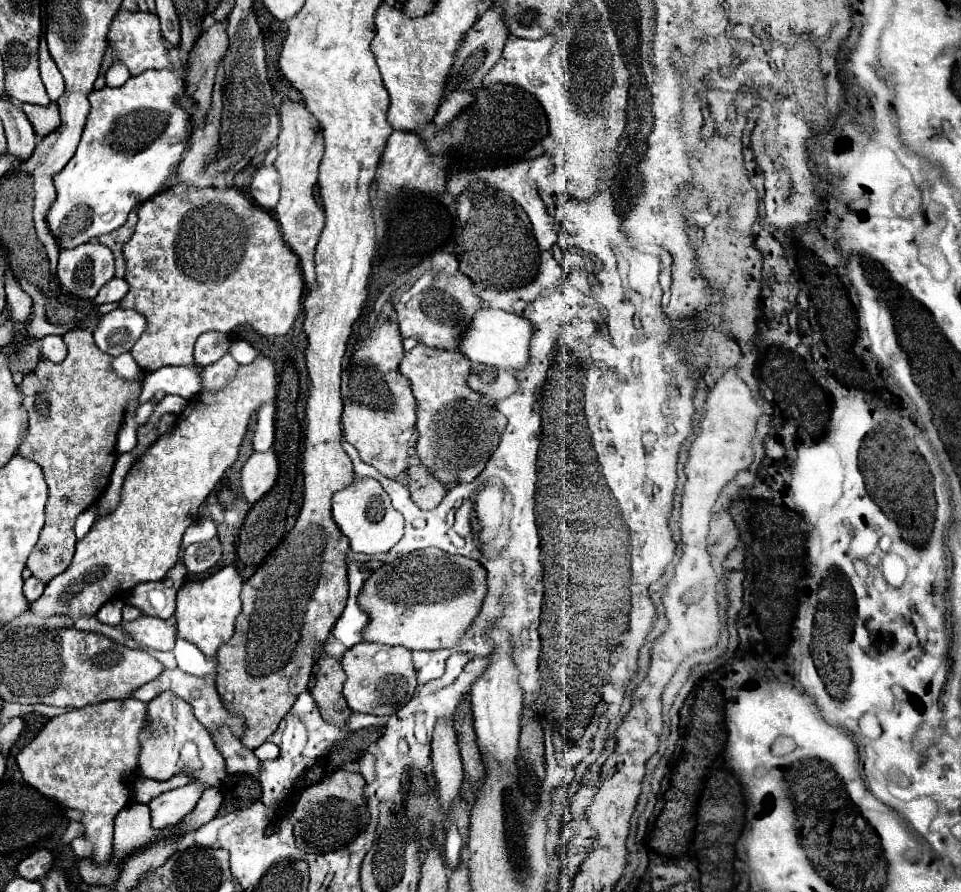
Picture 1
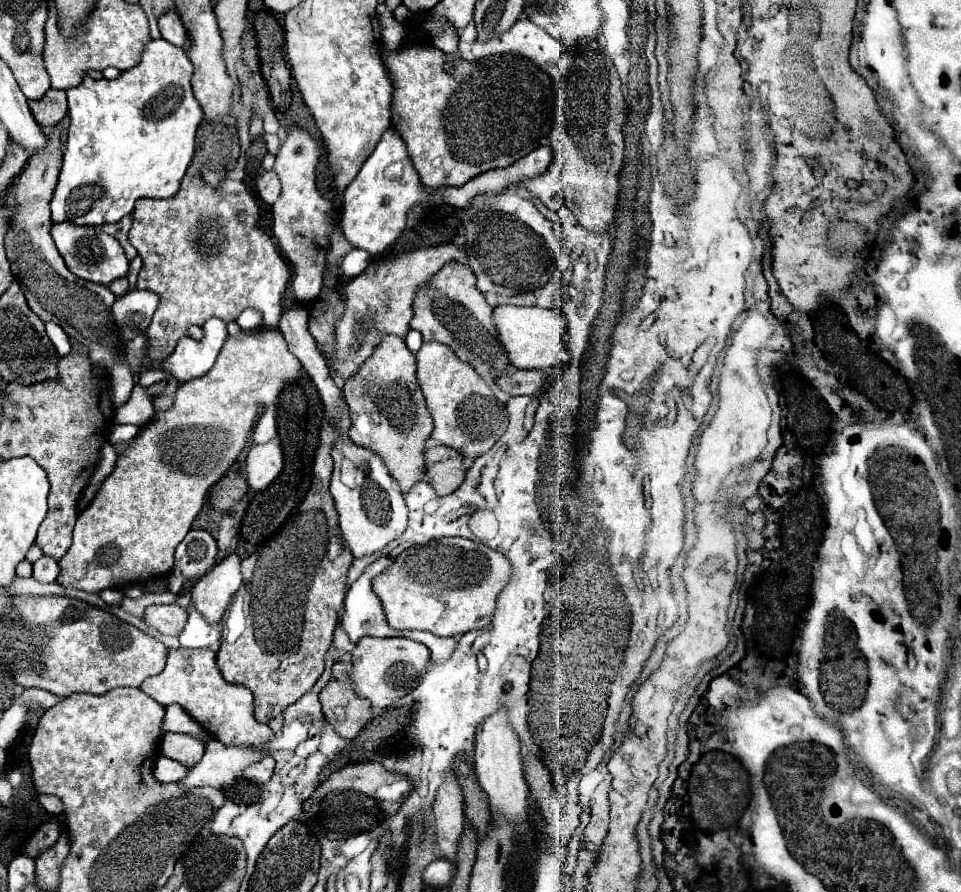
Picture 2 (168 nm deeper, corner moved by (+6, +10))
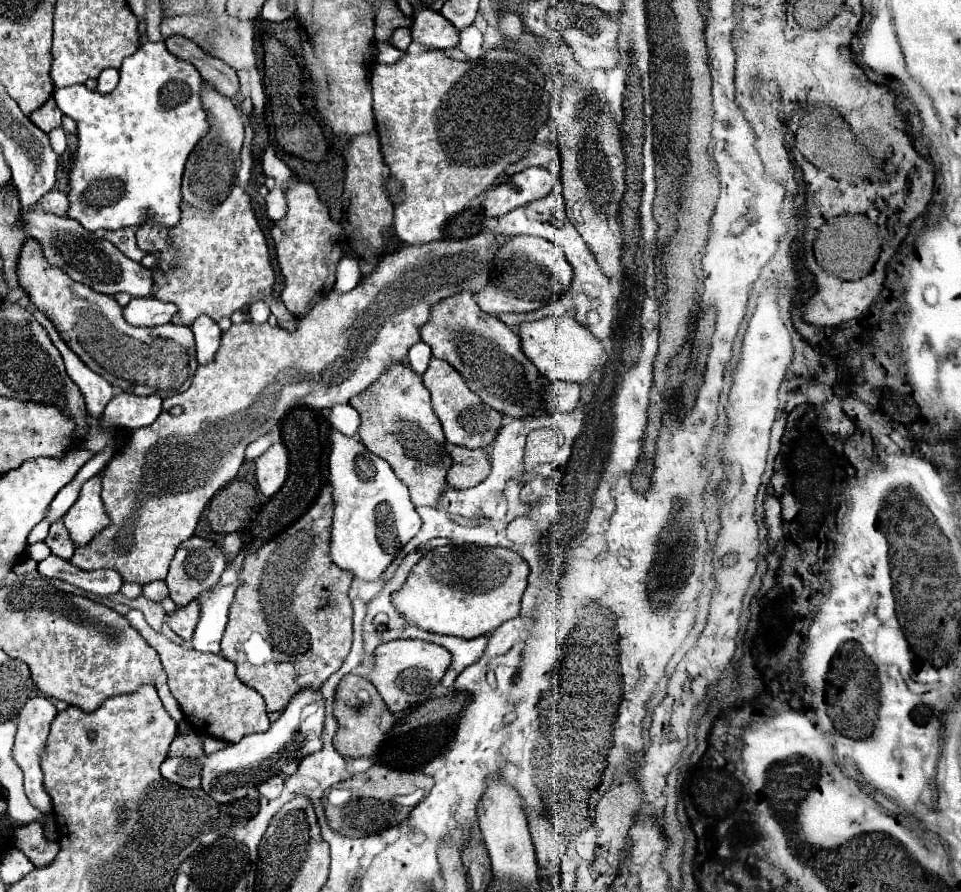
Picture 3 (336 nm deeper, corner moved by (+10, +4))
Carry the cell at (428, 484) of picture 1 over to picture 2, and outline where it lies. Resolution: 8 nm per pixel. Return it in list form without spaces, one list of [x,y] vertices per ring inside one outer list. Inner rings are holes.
[[[432,447],[426,451],[426,481],[438,497],[452,493],[464,481],[466,465],[458,451],[448,447]]]

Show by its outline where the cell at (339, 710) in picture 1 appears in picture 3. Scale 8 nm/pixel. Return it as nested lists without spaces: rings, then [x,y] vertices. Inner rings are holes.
[[[346,675],[338,687],[336,703],[334,703],[334,715],[338,719],[338,735],[334,739],[334,747],[342,757],[374,757],[390,733],[390,729],[396,725],[396,717],[390,713],[386,703],[382,703],[382,697],[378,695],[376,687],[362,679],[362,701],[358,697],[360,693],[360,677]]]

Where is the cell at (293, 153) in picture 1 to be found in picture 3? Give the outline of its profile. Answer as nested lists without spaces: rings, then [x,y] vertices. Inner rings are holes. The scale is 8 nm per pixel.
[[[298,179],[292,181],[286,191],[286,199],[288,215],[272,227],[272,239],[276,245],[280,271],[286,279],[282,301],[286,309],[300,319],[334,289],[336,265],[342,259],[342,227],[330,219],[328,207],[318,199],[318,193],[312,185],[306,185]]]

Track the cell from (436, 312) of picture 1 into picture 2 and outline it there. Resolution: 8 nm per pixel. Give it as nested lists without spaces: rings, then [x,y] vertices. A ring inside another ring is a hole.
[[[450,261],[434,277],[430,277],[422,289],[418,289],[418,297],[414,297],[414,317],[410,319],[410,327],[420,331],[424,341],[440,341],[448,345],[458,355],[458,359],[472,365],[484,379],[490,379],[508,369],[508,359],[498,345],[490,315],[492,307],[476,289],[476,277],[472,269],[458,261]]]

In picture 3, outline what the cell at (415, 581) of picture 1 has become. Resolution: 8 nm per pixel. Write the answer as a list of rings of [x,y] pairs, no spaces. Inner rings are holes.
[[[446,545],[432,549],[418,561],[402,591],[394,595],[394,605],[420,629],[474,639],[492,633],[518,615],[526,579],[528,563],[512,549]]]

